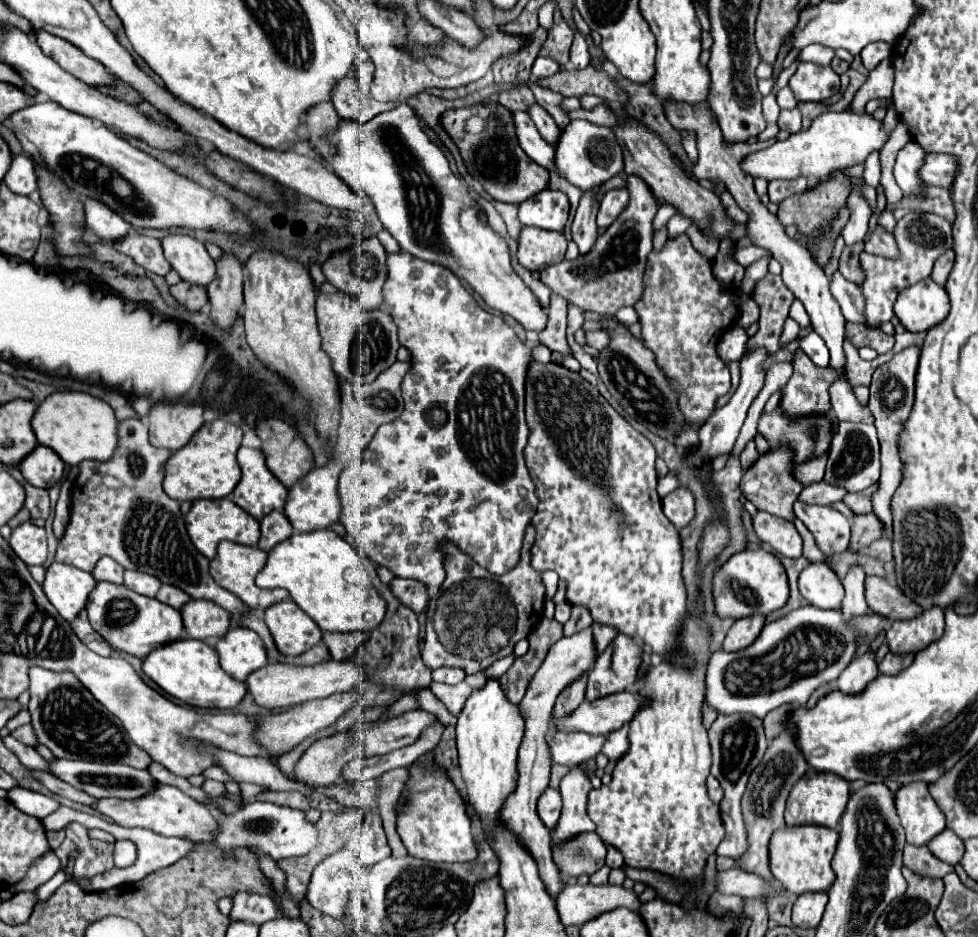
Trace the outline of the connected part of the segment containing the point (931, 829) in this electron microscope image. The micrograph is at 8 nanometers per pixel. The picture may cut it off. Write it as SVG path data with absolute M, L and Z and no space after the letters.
M926 782L904 784L896 792L896 810L910 844L926 846L946 828L946 818L930 796Z

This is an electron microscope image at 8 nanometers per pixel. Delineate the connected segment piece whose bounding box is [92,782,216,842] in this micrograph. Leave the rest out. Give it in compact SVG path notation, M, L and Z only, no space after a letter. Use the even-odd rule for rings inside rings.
M156 782L156 786L152 786L152 794L146 794L144 798L136 798L136 800L98 798L92 804L92 808L98 810L100 814L108 816L110 820L114 820L120 826L146 828L160 836L180 836L180 838L206 842L216 834L216 820L212 818L212 812L208 808L204 808L200 802L186 796L178 788L162 784L162 782Z

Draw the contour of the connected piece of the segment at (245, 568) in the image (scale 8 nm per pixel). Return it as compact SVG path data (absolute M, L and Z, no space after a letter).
M222 540L218 544L218 554L210 560L210 574L214 578L216 584L220 584L222 588L226 588L228 592L232 592L234 596L238 596L246 606L254 608L254 610L266 610L272 604L278 604L280 600L286 600L290 594L284 588L274 588L274 590L262 590L256 586L256 574L264 568L268 554L256 546L244 546L244 544L236 544L236 542L228 542Z

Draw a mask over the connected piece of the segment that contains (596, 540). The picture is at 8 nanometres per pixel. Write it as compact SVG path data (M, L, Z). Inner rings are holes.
M532 360L528 364L526 370L526 422L530 428L530 438L528 444L524 448L524 458L526 458L526 466L528 472L532 476L532 482L536 484L536 494L538 494L538 510L532 516L532 526L536 528L536 542L532 546L532 568L536 572L556 572L560 576L560 580L566 582L566 600L574 606L584 606L590 610L590 616L594 618L594 622L606 624L616 628L618 632L630 636L630 638L642 638L644 644L648 644L652 648L654 654L662 656L662 658L670 658L674 648L676 648L676 640L678 640L678 632L680 630L680 622L686 616L686 586L680 574L682 568L682 544L680 544L680 536L678 530L674 528L674 524L664 516L662 512L662 500L656 492L656 470L654 470L654 460L656 460L656 452L654 446L650 444L650 440L640 434L636 428L632 428L608 402L606 398L598 392L596 386L592 386L588 380L584 380L578 372L572 372L568 368L564 368L562 364L556 362L548 362L542 364L538 360Z

